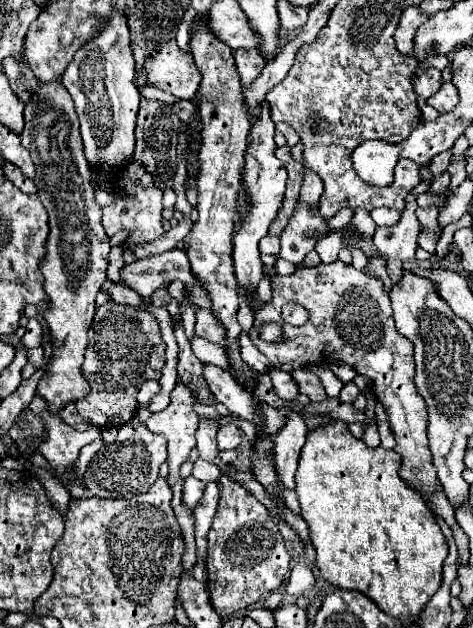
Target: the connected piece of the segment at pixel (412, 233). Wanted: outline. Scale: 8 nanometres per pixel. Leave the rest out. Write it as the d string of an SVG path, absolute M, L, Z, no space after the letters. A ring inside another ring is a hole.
M408 195L406 209L400 217L400 221L392 227L376 227L374 233L374 245L380 249L382 255L388 257L386 271L392 279L392 283L400 283L402 279L402 261L412 261L414 253L418 249L418 219L414 215L416 211L416 195Z

